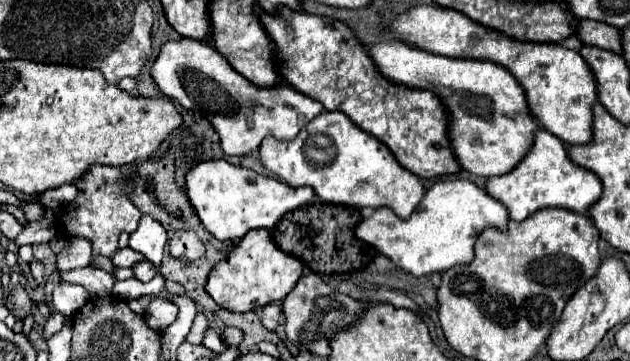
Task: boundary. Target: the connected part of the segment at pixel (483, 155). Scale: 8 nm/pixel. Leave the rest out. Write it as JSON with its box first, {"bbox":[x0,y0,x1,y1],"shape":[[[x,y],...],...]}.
{"bbox":[367,42,539,176],"shape":[[[379,42],[367,48],[369,56],[373,56],[375,66],[387,80],[397,80],[397,84],[407,84],[409,88],[427,88],[435,92],[441,100],[441,104],[449,110],[451,124],[447,126],[447,136],[451,136],[451,148],[455,148],[455,158],[459,160],[459,166],[475,176],[499,176],[507,174],[511,168],[515,168],[525,152],[529,152],[533,144],[533,132],[539,128],[537,120],[529,114],[523,88],[519,88],[517,80],[513,76],[499,68],[495,62],[485,60],[461,60],[461,58],[443,58],[419,48],[411,48],[403,42]]]}

